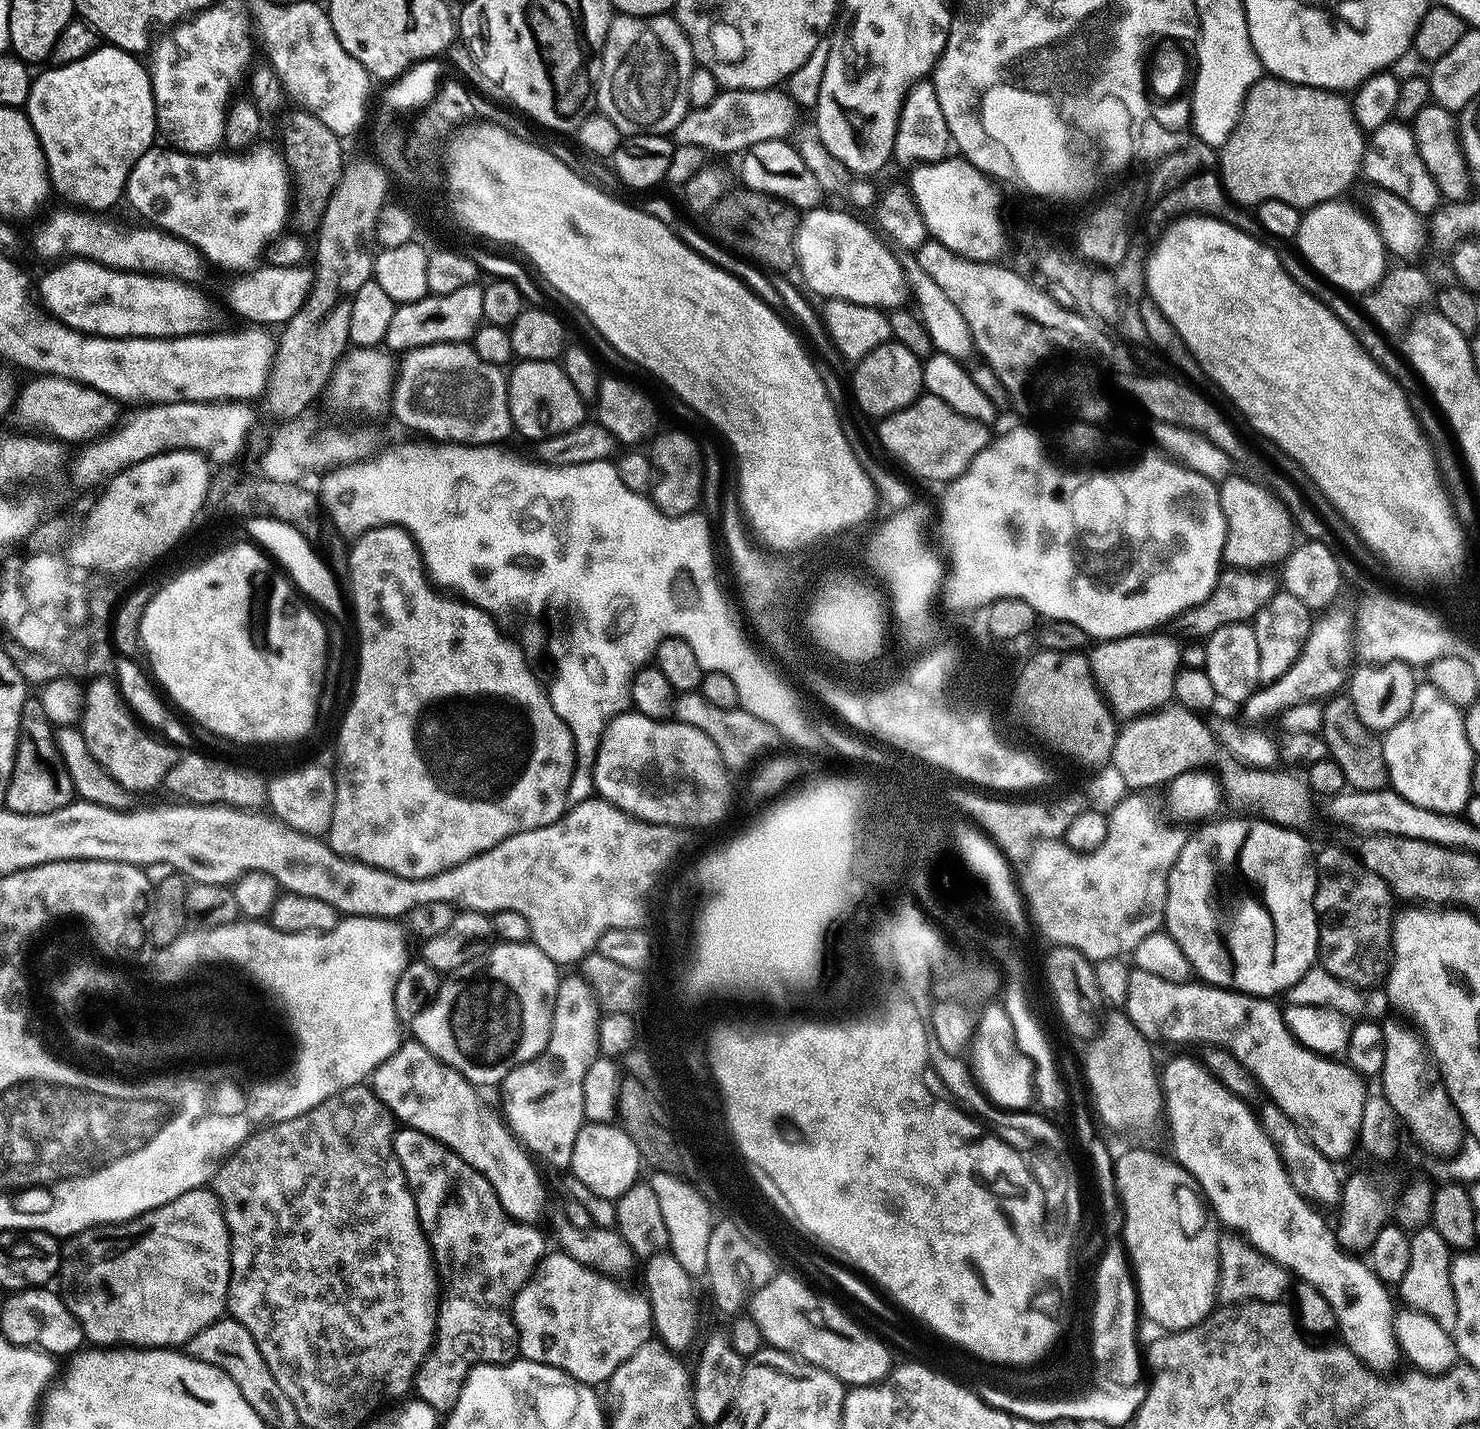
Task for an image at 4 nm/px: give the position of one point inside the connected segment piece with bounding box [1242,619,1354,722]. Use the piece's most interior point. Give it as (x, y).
(1319, 671)

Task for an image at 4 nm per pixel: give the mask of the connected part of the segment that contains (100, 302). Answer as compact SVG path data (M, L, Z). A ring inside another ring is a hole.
M68 258L40 280L38 300L66 327L90 336L149 336L165 340L168 336L190 336L205 331L208 300L199 287L142 272L122 272L93 260Z

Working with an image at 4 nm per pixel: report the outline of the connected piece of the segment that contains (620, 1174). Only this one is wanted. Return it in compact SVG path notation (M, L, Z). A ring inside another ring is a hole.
M586 1122L578 1130L578 1138L574 1138L570 1172L594 1194L612 1201L619 1200L622 1194L626 1194L626 1190L630 1190L630 1186L634 1186L641 1179L640 1166L642 1167L642 1159L638 1146L623 1127L612 1122L607 1124Z

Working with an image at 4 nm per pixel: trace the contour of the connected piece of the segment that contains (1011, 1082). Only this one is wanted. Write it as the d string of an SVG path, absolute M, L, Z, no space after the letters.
M998 1002L989 1003L977 1019L973 1038L972 1066L979 1085L994 1106L1001 1109L1027 1109L1034 1096L1033 1070L1031 1061L1022 1054L1015 1040L1012 1021L1003 1005Z

